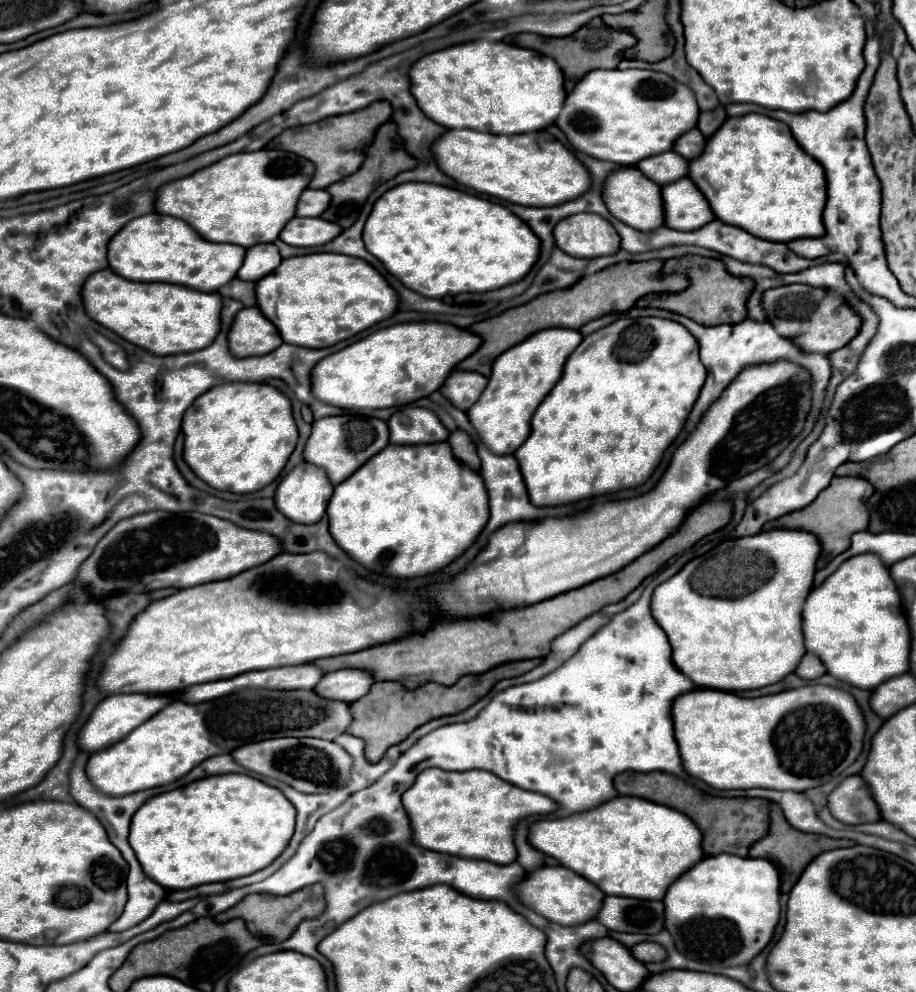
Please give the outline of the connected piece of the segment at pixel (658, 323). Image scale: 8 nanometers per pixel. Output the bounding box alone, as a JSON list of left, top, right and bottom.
[514,319,706,505]

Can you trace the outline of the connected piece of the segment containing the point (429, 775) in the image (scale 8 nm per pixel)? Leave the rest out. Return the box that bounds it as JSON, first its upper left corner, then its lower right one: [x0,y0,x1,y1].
[402,767,556,865]

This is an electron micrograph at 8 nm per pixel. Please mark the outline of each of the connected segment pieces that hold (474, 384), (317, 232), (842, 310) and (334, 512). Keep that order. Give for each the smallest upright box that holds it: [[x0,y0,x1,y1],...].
[[442,369,488,411],[280,217,340,247],[764,285,862,353],[326,441,488,577]]

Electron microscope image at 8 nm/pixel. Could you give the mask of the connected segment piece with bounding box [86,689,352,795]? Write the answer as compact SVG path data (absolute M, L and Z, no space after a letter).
M238 689L232 695L222 699L212 699L206 703L182 703L174 701L172 705L164 707L160 713L144 721L144 725L136 727L128 737L120 739L116 745L110 745L108 749L102 749L98 753L92 753L86 765L86 775L88 779L108 795L128 795L152 787L166 785L182 775L186 775L192 767L202 763L208 757L220 755L220 753L232 753L236 747L242 747L252 741L262 741L262 739L272 739L272 737L320 737L320 739L336 739L338 735L346 733L348 725L352 723L352 713L350 713L350 703L346 701L332 701L320 697L314 689L296 689L296 691L270 691L270 689Z

